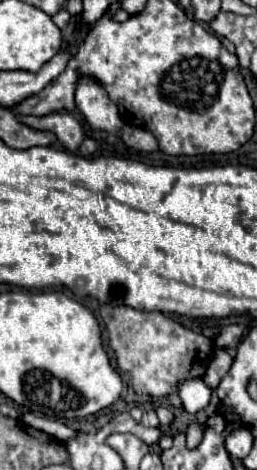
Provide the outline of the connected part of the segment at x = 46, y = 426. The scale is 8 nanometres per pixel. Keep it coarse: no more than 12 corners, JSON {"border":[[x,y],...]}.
{"border":[[25,413],[23,421],[47,435],[67,441],[75,431],[63,423]]}

